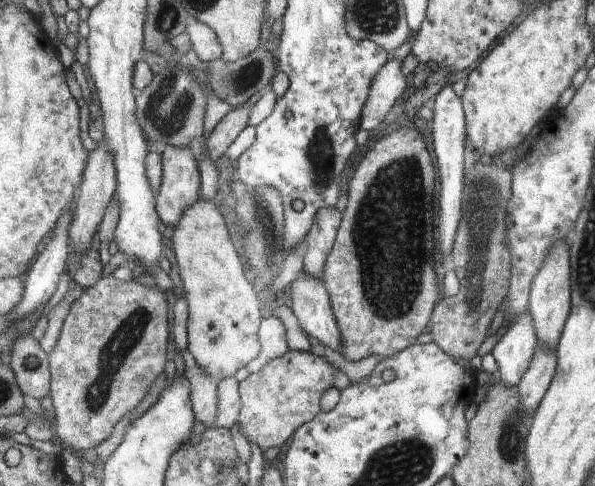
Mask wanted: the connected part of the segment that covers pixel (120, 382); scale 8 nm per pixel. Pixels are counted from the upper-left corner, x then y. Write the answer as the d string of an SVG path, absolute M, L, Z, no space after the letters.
M106 274L72 307L60 342L49 354L53 372L51 398L57 412L57 431L64 447L83 455L90 448L102 444L116 422L140 404L154 378L164 370L166 342L170 338L166 316L170 304L164 296L158 286L148 286L136 280L121 281Z

